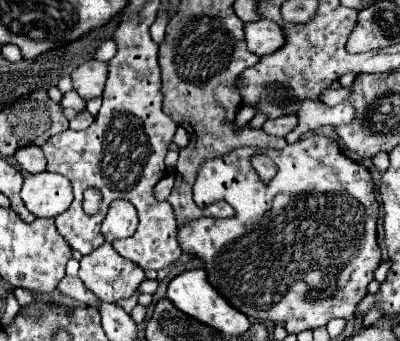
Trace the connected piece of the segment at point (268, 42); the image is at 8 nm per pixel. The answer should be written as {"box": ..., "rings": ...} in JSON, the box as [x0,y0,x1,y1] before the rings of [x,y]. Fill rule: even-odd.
{"box":[244,20,284,56],"rings":[[[272,20],[248,22],[244,26],[244,38],[246,38],[248,50],[254,52],[256,56],[270,54],[284,44],[282,28],[278,24],[274,24]]]}

